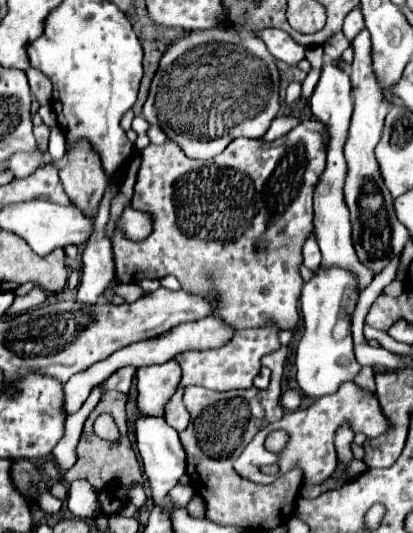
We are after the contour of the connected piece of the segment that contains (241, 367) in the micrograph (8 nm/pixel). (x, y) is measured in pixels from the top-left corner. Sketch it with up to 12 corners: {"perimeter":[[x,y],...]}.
{"perimeter":[[279,328],[237,330],[219,350],[175,356],[179,384],[251,388]]}

